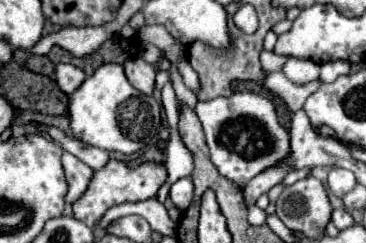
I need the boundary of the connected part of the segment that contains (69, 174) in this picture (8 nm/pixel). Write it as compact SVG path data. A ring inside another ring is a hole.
M64 153L62 155L62 167L66 171L66 179L68 179L68 195L66 195L66 203L74 203L76 199L80 199L84 195L84 191L88 189L88 183L94 175L94 171L84 165L78 157L74 157L72 153Z

